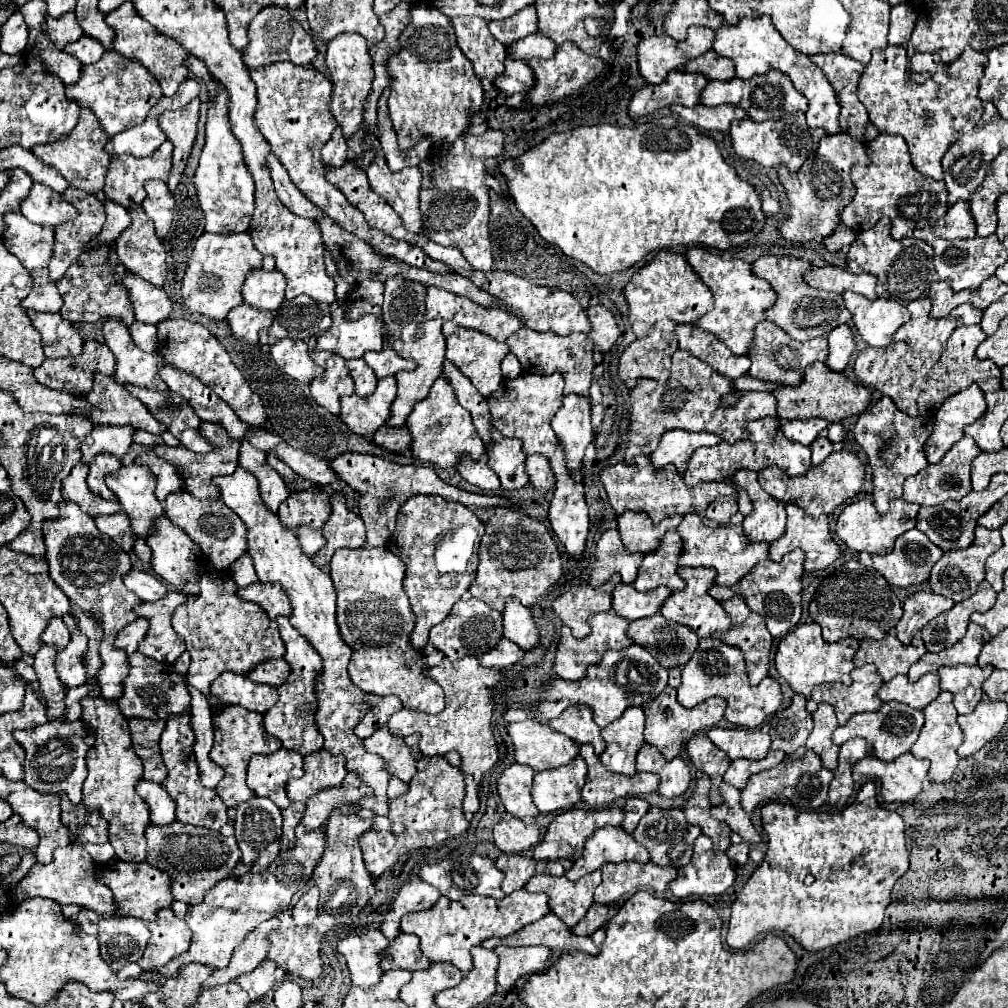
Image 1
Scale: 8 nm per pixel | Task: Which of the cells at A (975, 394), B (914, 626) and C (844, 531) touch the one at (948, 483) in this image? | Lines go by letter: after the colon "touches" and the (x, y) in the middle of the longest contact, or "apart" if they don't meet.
A: touches (947, 451)
B: apart
C: touches (911, 502)

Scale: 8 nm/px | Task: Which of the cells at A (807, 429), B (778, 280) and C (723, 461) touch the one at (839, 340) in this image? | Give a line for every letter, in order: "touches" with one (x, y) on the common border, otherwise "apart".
A: apart
B: touches (835, 328)
C: apart

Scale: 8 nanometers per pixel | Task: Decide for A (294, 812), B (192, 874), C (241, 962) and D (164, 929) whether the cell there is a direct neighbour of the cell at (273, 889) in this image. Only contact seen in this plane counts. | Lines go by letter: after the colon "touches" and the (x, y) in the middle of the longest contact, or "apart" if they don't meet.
A: touches (295, 837)
B: touches (209, 890)
C: touches (241, 942)
D: touches (182, 953)

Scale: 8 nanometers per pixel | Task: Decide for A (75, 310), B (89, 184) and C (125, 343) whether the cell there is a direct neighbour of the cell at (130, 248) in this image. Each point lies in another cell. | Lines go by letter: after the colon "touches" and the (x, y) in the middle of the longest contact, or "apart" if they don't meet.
A: touches (119, 258)
B: apart
C: apart

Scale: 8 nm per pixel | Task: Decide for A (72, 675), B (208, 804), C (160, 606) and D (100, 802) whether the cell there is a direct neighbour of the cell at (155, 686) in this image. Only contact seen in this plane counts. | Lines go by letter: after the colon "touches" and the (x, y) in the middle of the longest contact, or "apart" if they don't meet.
A: apart
B: touches (176, 714)
C: touches (153, 658)
D: touches (120, 710)

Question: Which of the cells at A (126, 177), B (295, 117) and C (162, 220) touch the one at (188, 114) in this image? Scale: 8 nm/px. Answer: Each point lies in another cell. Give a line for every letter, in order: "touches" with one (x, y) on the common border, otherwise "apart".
A: touches (172, 157)
B: apart
C: touches (168, 187)

